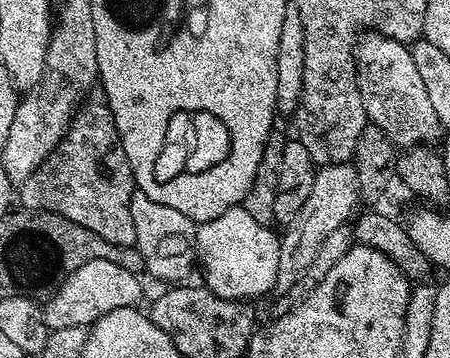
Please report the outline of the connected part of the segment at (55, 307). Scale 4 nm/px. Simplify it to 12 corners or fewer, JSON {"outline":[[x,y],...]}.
{"outline":[[90,260],[43,303],[49,331],[136,306],[140,281]]}

